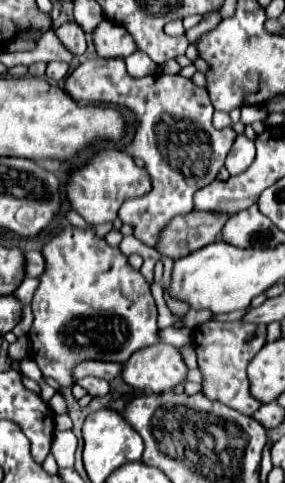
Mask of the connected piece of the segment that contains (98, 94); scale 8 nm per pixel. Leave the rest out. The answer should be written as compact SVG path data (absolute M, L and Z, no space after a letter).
M122 56L108 58L108 60L106 58L86 60L72 74L66 76L64 86L72 98L86 100L86 102L104 102L104 104L114 104L114 106L128 106L130 110L134 110L134 114L138 118L136 138L126 148L126 152L130 156L142 158L146 162L146 170L152 176L152 190L146 196L132 198L130 202L124 202L124 206L120 208L120 220L134 228L134 236L138 240L142 240L148 246L156 246L158 232L168 224L168 220L178 216L178 214L192 212L194 192L216 178L218 170L222 168L222 164L224 164L224 160L226 160L226 156L234 144L236 132L232 128L216 130L212 126L214 108L210 106L208 92L204 88L196 86L190 78L184 78L180 74L150 74L144 78L134 78L126 72Z

